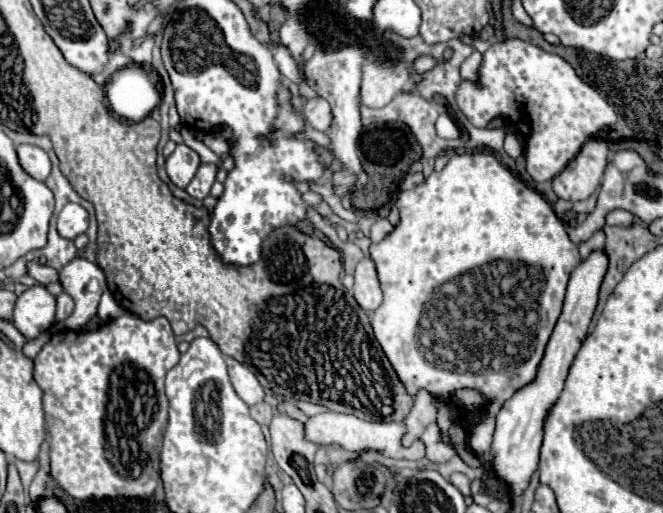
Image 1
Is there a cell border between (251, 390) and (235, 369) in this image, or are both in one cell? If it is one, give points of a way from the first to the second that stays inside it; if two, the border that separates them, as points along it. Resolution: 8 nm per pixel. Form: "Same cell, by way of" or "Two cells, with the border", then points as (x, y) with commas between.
Same cell, by way of (244, 382)

